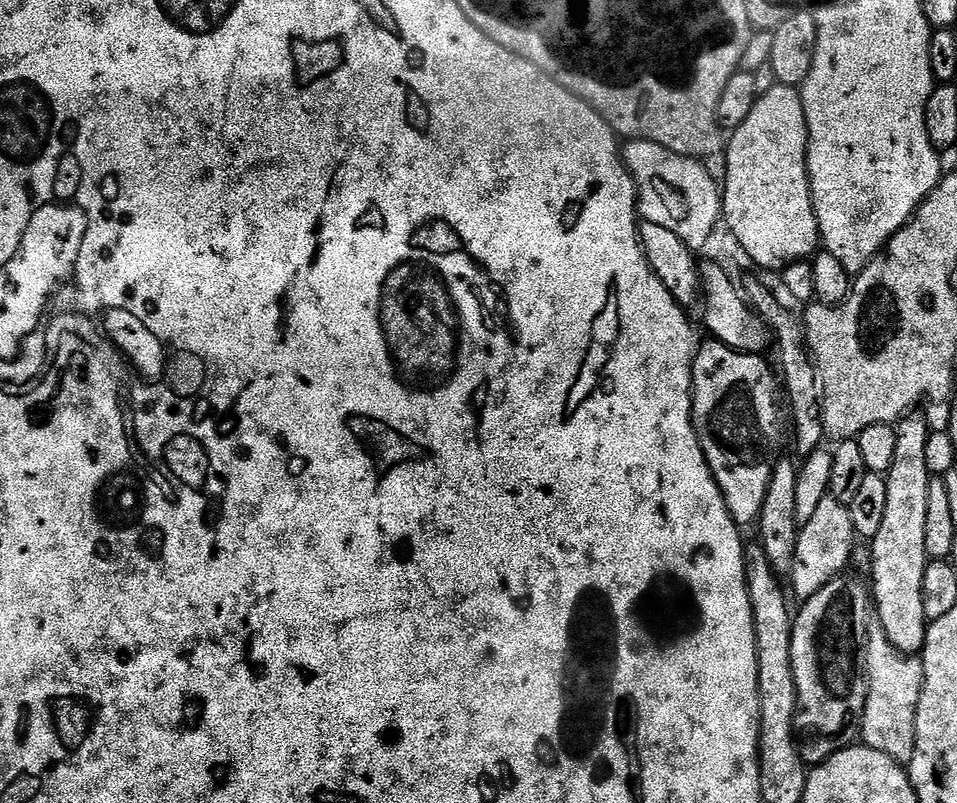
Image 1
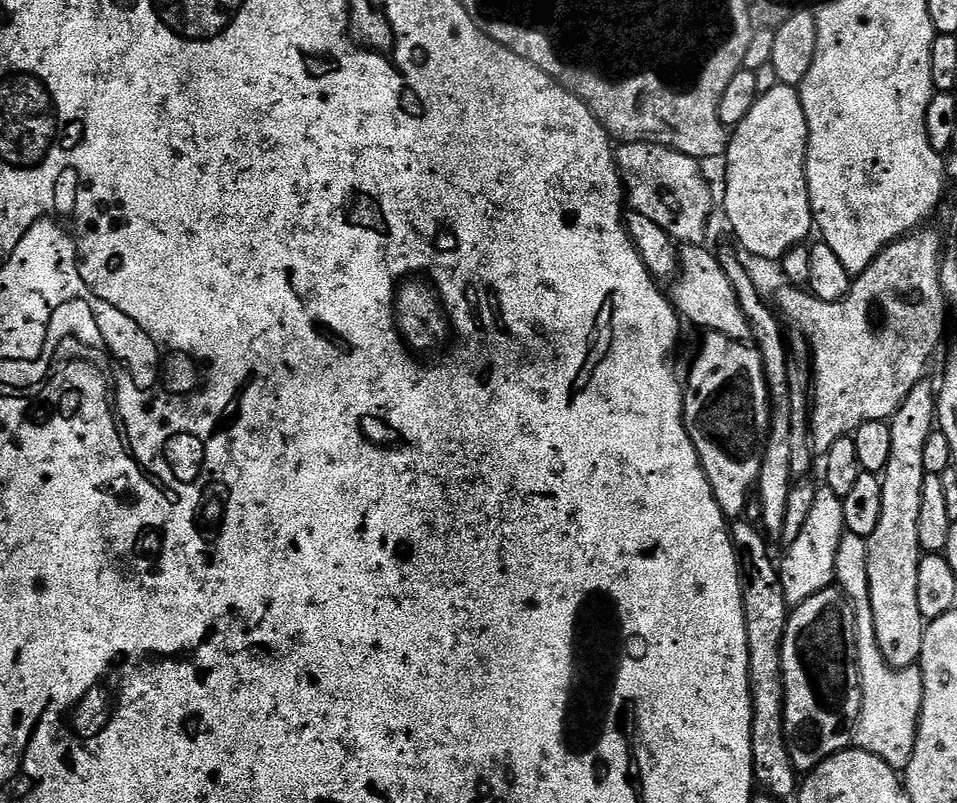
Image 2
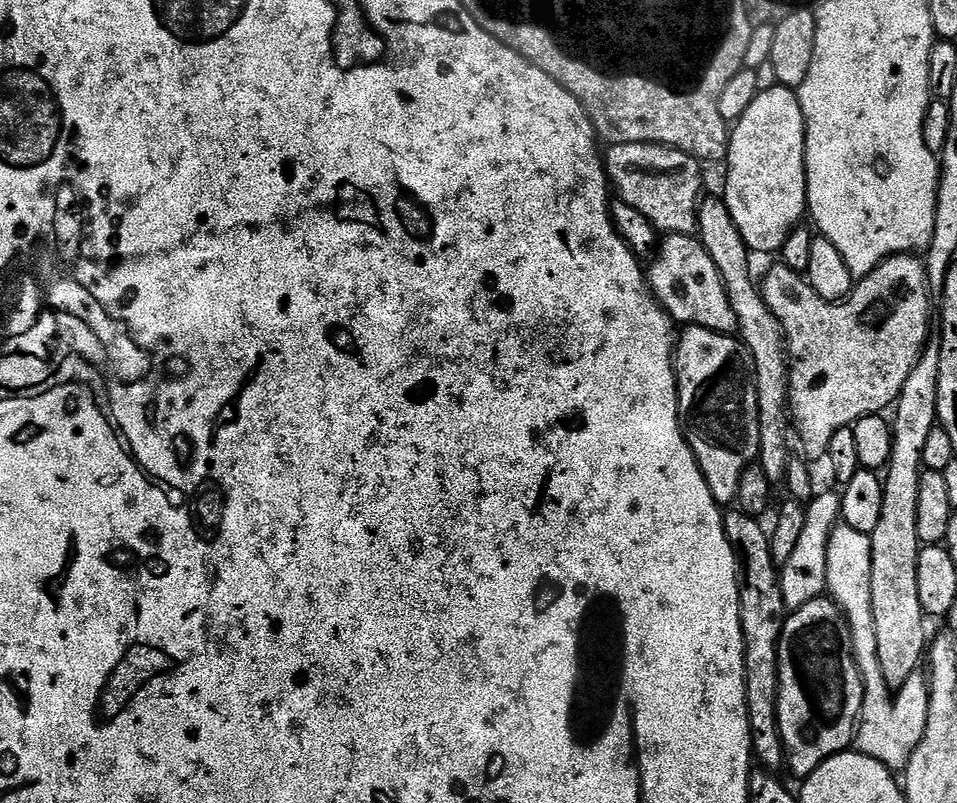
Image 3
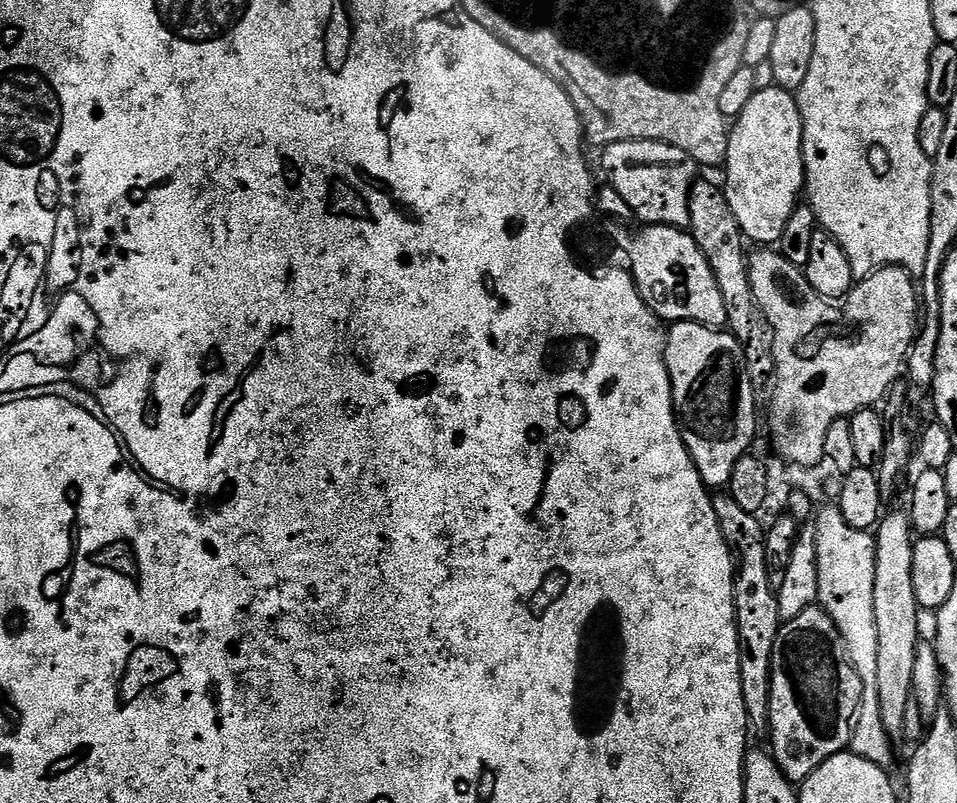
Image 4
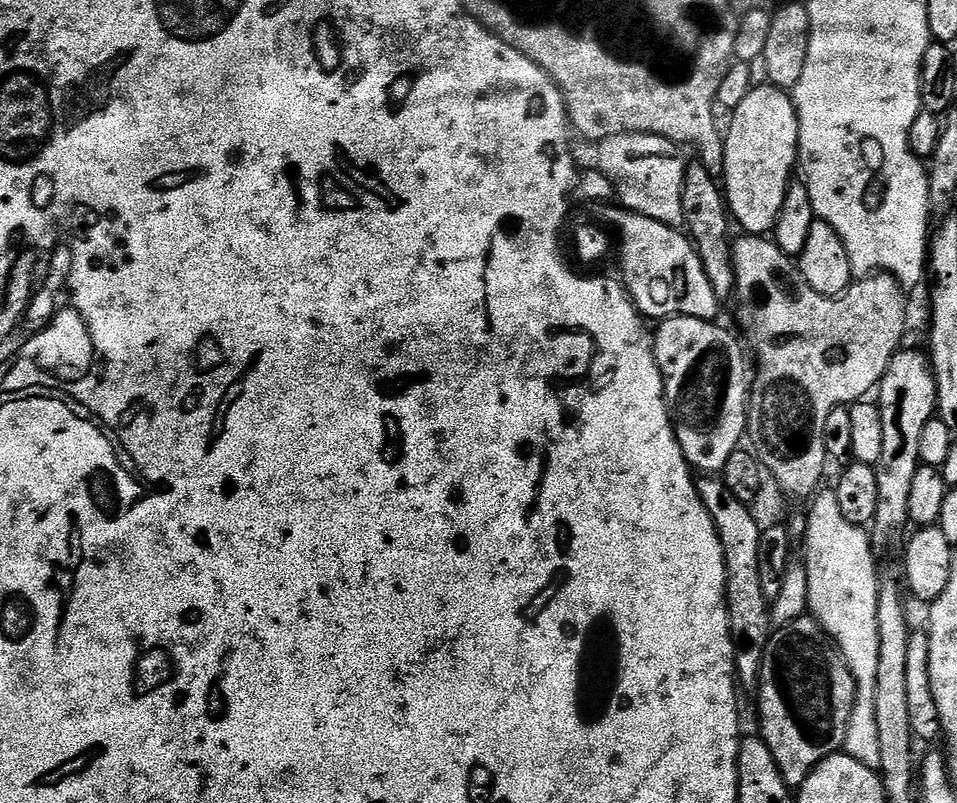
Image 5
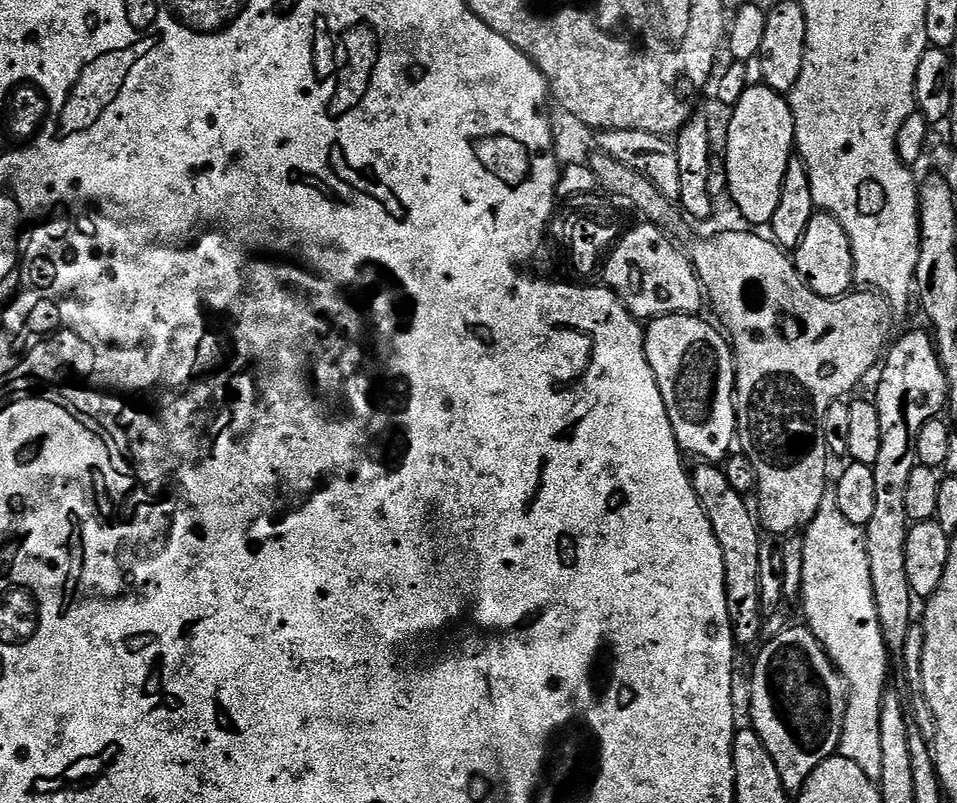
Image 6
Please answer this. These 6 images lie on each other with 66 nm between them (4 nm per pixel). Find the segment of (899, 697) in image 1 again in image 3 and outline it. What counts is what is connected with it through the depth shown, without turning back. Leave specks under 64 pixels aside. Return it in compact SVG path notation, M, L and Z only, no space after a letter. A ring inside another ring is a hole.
M843 522L832 529L828 539L826 550L826 582L828 583L827 595L844 612L848 620L848 629L852 635L852 653L856 659L858 670L864 679L864 701L860 711L860 719L854 737L855 751L863 756L874 758L882 762L893 774L900 774L905 771L918 746L922 742L922 734L926 734L926 722L928 721L927 699L908 700L904 708L892 701L893 689L889 688L886 678L882 678L882 666L878 666L878 634L874 634L874 606L872 605L872 537L867 532L854 530L850 525Z

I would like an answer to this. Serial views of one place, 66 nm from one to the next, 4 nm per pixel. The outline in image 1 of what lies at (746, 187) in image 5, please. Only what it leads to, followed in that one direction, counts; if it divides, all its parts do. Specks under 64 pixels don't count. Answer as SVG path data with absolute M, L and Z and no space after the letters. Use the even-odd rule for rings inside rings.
M777 84L770 94L760 97L750 118L731 133L727 156L722 220L742 242L753 265L783 270L788 264L808 260L821 239L808 184L808 123L799 91Z

